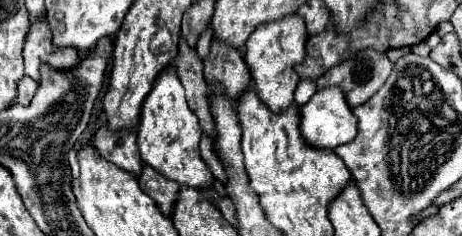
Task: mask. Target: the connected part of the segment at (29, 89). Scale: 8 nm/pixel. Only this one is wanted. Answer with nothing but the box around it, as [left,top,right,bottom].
[17,77,37,105]

